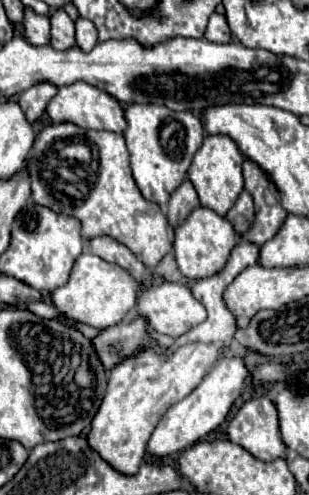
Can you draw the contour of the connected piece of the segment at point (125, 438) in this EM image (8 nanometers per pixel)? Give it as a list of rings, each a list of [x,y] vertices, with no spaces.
[[[241,240],[233,248],[227,266],[219,274],[191,282],[193,296],[207,308],[207,320],[191,328],[187,334],[179,336],[175,344],[169,346],[165,356],[159,356],[153,350],[143,350],[139,356],[129,358],[127,362],[121,362],[119,366],[115,366],[115,370],[111,370],[109,386],[101,402],[101,408],[97,410],[91,422],[87,442],[89,448],[95,450],[113,470],[119,470],[125,476],[133,476],[139,472],[147,440],[155,430],[159,418],[163,418],[163,414],[175,402],[191,394],[191,390],[203,380],[203,376],[217,362],[219,348],[233,340],[235,320],[223,302],[223,290],[235,280],[235,276],[241,270],[257,264],[257,254],[259,254],[257,244]]]

